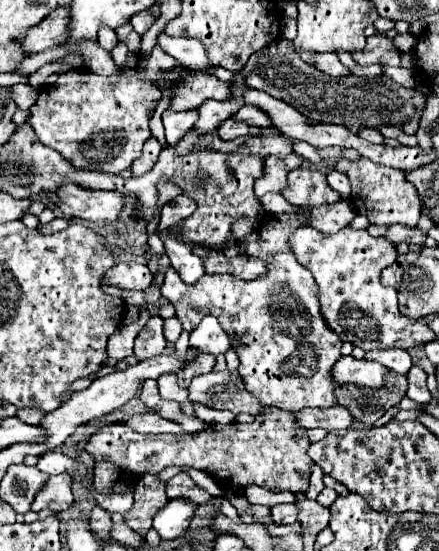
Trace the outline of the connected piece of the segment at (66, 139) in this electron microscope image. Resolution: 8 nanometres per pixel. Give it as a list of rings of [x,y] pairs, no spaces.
[[[76,69],[42,89],[28,121],[40,143],[56,149],[74,167],[118,175],[132,167],[142,153],[142,145],[152,137],[148,109],[160,97],[162,93],[154,85],[136,75],[100,77],[88,69]]]

